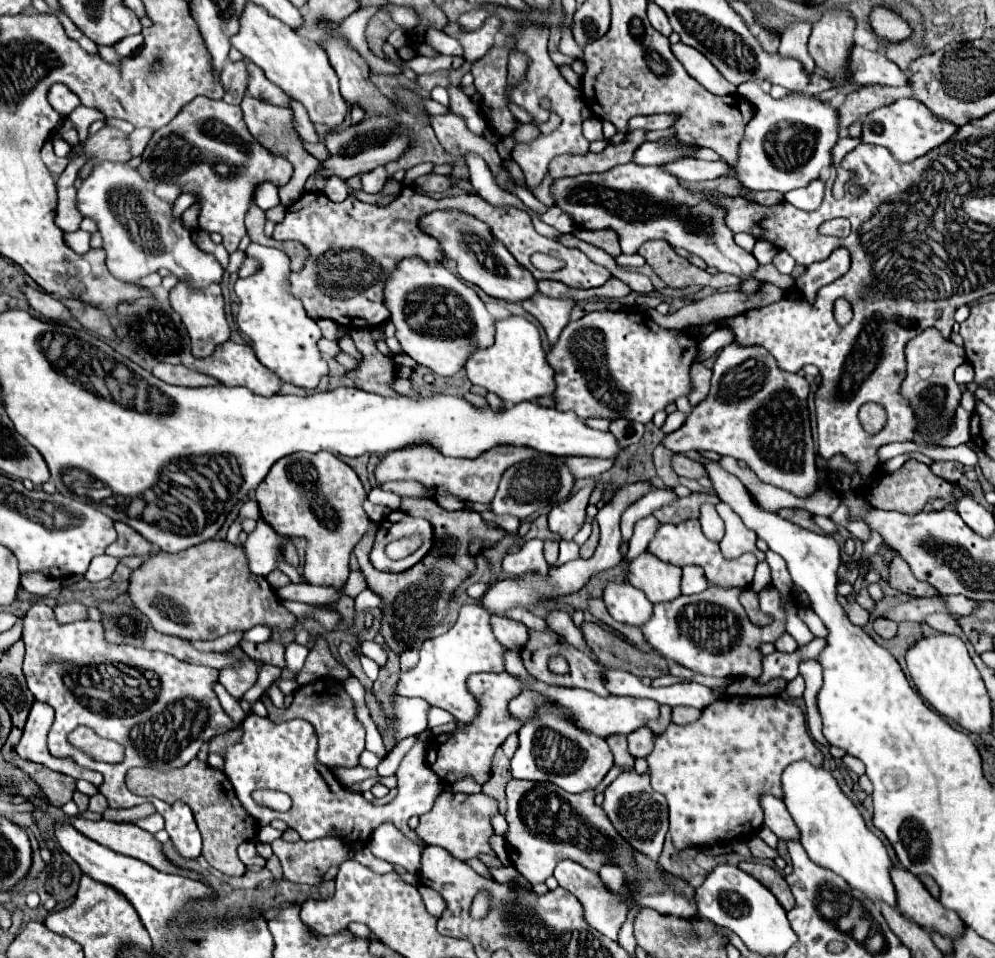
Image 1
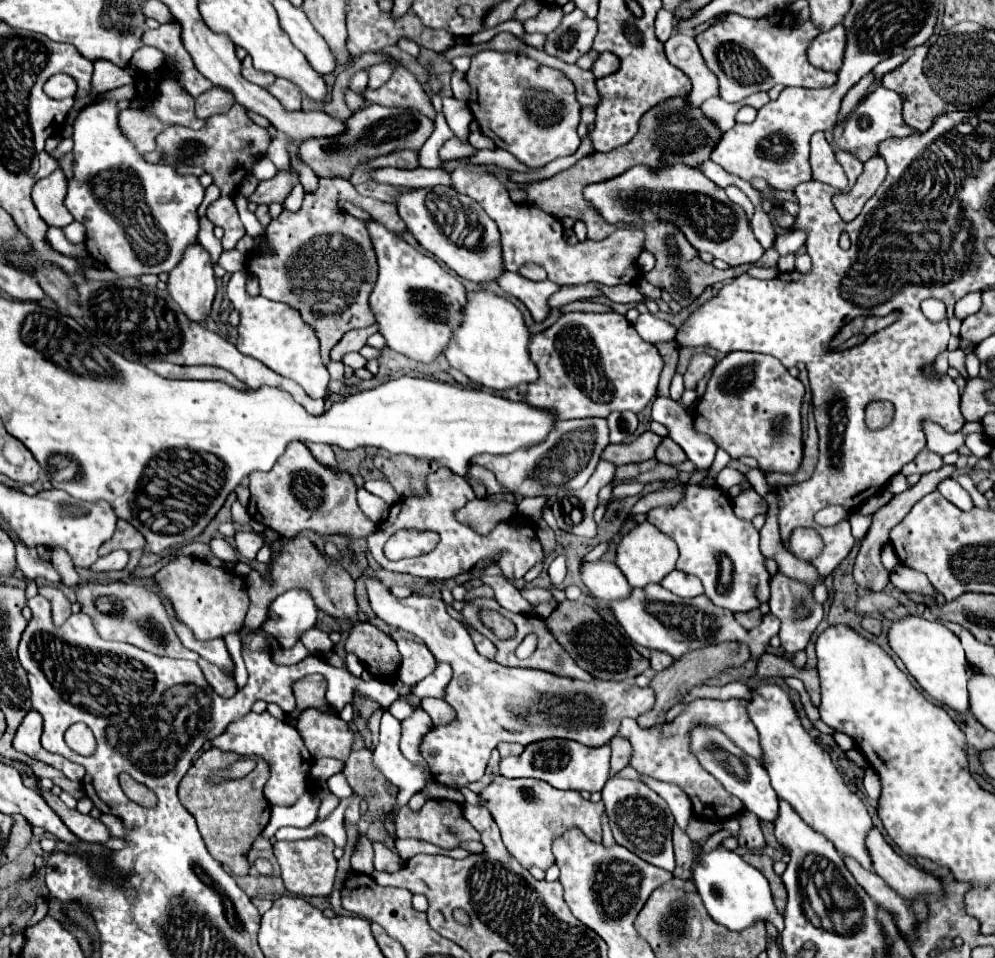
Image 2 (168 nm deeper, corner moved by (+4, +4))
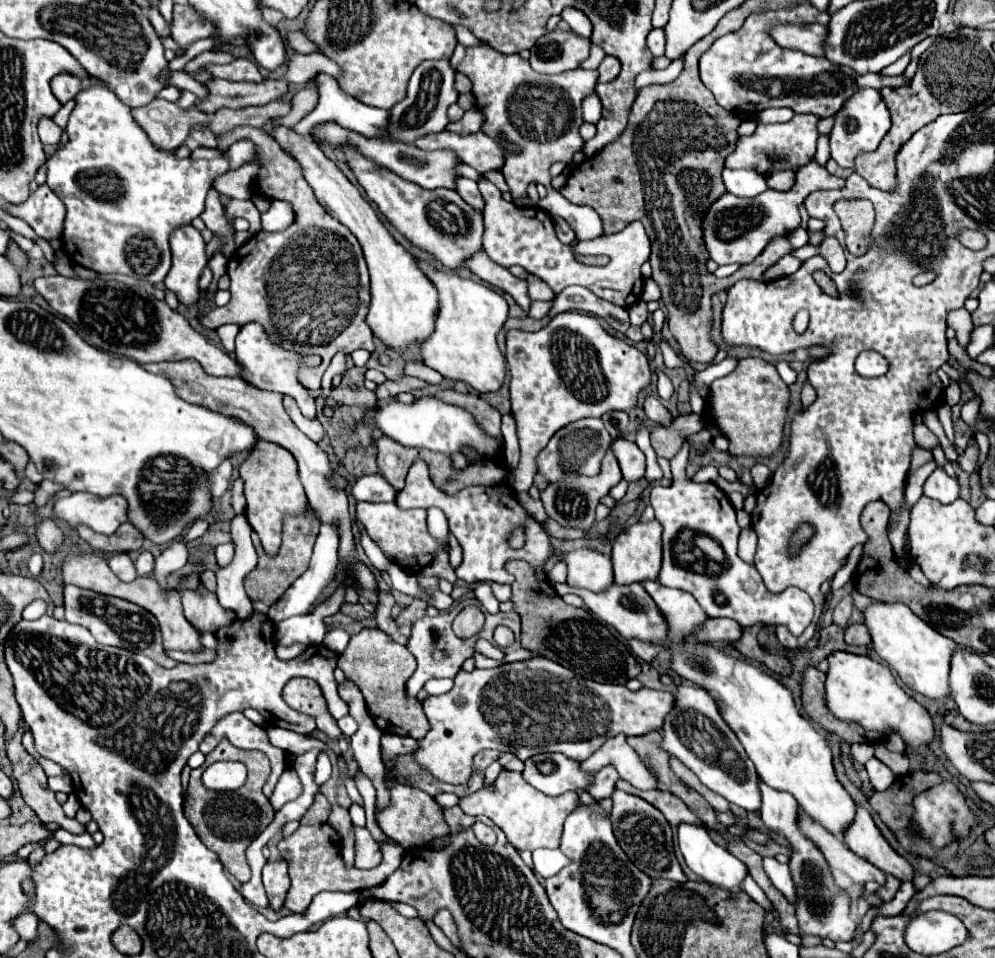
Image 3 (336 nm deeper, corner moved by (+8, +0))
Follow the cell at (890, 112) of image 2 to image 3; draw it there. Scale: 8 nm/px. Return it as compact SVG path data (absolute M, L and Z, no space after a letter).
M858 89L852 97L848 97L842 105L842 109L836 113L834 119L834 129L830 135L830 149L832 149L832 159L840 167L854 167L854 157L860 151L874 151L884 135L890 129L890 111L886 103L882 101L880 93L876 89Z

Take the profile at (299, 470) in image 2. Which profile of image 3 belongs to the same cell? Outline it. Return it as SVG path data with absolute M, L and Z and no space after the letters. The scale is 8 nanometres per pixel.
M260 439L260 443L256 445L256 451L252 455L248 455L246 461L240 465L240 477L244 479L244 493L246 493L246 501L248 501L246 517L252 525L252 529L258 533L266 555L274 557L280 549L282 517L286 513L296 513L296 511L300 513L308 505L304 487L300 483L296 459L292 459L292 453L288 453L280 445Z

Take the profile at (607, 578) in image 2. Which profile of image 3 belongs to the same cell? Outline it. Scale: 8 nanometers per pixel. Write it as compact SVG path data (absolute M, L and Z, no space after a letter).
M574 549L560 555L568 565L568 585L590 591L604 591L614 583L610 557L594 549Z

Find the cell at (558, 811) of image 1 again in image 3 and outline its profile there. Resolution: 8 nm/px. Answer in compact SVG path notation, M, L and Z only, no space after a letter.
M502 769L494 787L496 787L496 791L482 789L478 793L468 795L466 799L462 799L460 809L466 815L484 815L490 821L494 821L506 833L508 841L516 849L530 849L530 851L534 851L538 847L556 849L560 845L560 833L562 833L564 819L570 815L570 811L580 807L576 793L568 791L560 797L548 797L548 795L536 791L532 785L528 785L524 781L524 777L516 771Z

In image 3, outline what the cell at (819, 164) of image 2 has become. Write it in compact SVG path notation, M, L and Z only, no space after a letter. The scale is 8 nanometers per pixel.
M812 161L804 167L800 167L800 171L796 171L796 185L786 193L768 189L750 199L742 199L742 197L730 195L730 193L722 195L704 217L704 241L706 241L706 249L710 253L710 259L714 259L720 265L750 263L764 251L764 247L774 237L786 237L788 233L792 233L794 229L800 227L802 219L800 219L798 207L804 203L804 199L812 191L842 189L842 187L844 187L844 179L830 175L826 171L826 167Z

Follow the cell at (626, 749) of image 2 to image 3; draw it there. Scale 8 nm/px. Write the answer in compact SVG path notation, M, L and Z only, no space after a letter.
M604 767L602 771L598 771L594 775L592 787L586 787L586 791L594 797L594 801L600 801L600 799L606 799L606 797L610 797L614 793L616 781L618 781L616 769L614 767Z

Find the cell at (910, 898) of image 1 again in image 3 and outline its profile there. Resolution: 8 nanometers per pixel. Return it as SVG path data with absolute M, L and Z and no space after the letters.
M856 805L856 819L844 829L844 843L856 855L864 857L866 861L900 881L910 881L914 877L912 865L890 847L890 843L876 827L872 815L860 805Z

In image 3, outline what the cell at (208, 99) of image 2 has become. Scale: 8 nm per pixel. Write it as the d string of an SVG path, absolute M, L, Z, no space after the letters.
M154 99L144 107L132 109L132 115L160 149L178 149L186 141L192 125L212 119L196 105L184 111L176 103L164 99Z

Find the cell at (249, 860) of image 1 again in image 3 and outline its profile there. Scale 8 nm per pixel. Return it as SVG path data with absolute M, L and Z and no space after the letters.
M268 861L262 871L262 881L266 895L270 899L270 907L274 911L280 911L284 907L284 899L290 887L290 877L288 877L288 863L284 861Z

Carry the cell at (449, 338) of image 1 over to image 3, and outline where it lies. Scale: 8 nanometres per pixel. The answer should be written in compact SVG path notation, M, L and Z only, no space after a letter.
M276 125L272 137L278 145L302 167L302 175L312 187L320 205L334 215L342 225L346 225L362 245L368 269L370 269L370 313L368 325L376 337L380 337L386 345L404 349L408 345L416 345L426 339L434 331L434 319L438 309L438 293L430 279L418 269L414 257L388 233L388 229L378 219L376 211L370 203L360 195L360 191L346 179L346 175L332 163L318 143L312 137L298 135L290 127Z

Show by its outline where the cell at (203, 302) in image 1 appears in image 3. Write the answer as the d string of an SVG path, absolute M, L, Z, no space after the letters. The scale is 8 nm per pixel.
M192 225L176 227L170 235L172 249L172 269L164 279L164 285L176 293L178 301L192 305L200 297L198 279L200 271L206 267L206 247L198 229Z

